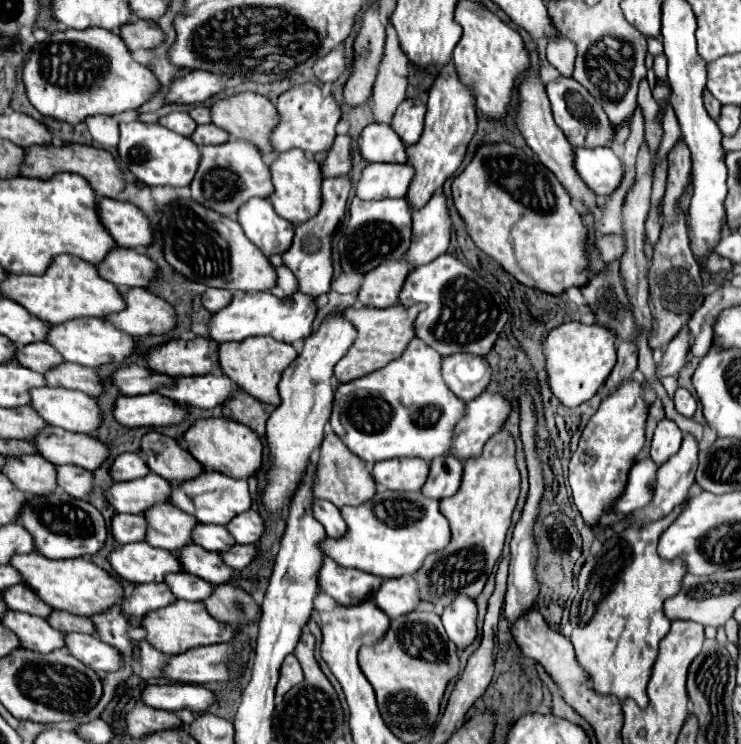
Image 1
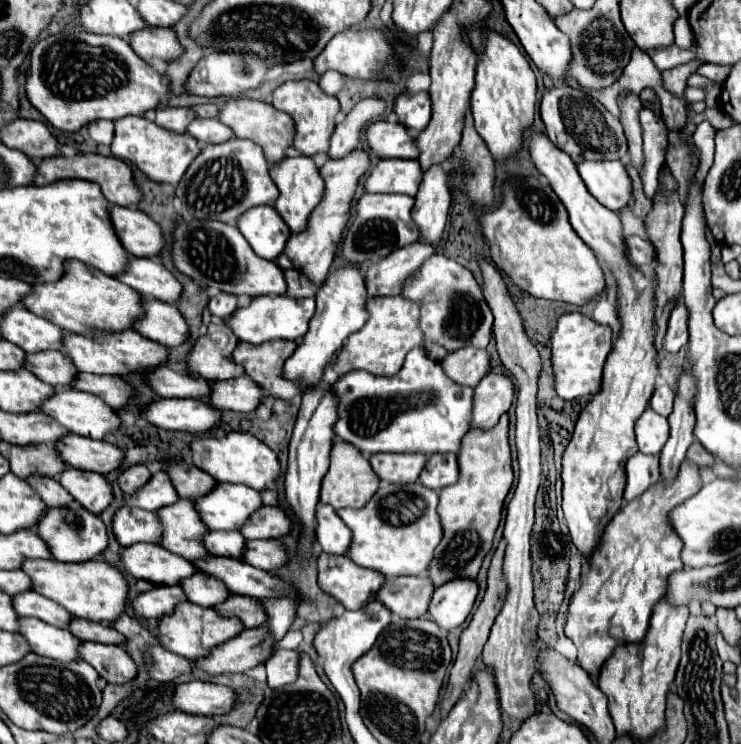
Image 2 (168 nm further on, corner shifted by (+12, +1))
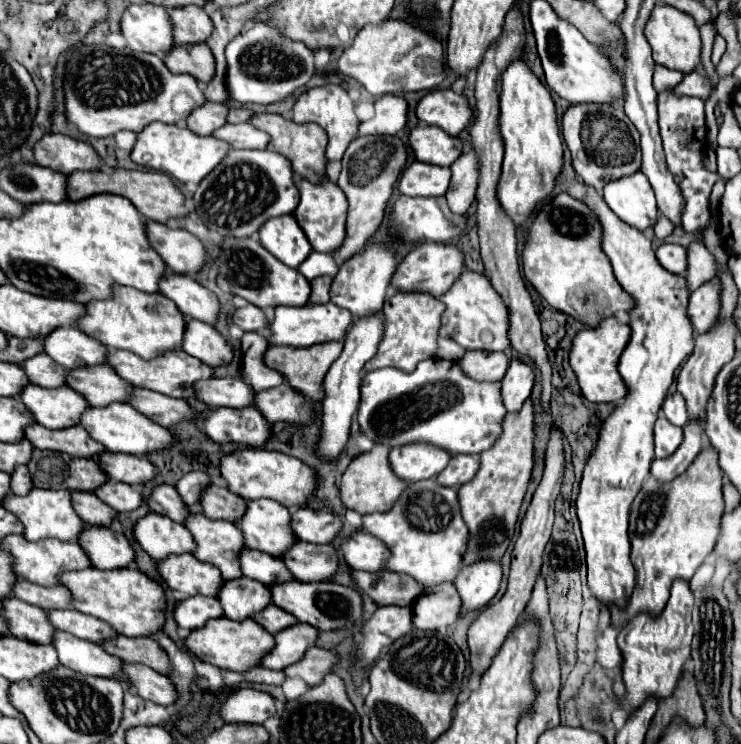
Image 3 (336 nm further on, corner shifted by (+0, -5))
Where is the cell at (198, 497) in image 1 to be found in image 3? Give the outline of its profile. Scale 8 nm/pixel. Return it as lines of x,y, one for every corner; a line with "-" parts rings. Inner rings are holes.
262,498
262,500
248,500
248,510
240,518
240,522
236,522
236,526
242,530
244,542
246,542
248,548
266,552
270,556
278,556
280,558
298,542
296,534
292,532
288,508
282,506
280,502
274,502
274,500
266,500
266,498

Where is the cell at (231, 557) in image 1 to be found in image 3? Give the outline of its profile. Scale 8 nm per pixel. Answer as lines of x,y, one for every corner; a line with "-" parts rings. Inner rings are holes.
296,542
282,560
300,582
326,582
338,570
338,554
332,544

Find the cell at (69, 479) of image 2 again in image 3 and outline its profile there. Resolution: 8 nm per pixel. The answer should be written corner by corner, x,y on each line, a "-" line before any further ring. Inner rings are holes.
108,480
106,484
102,484
94,494
100,500
104,500
108,506
112,506
116,512
136,510
144,502
142,492
138,488
124,482
114,482
114,480

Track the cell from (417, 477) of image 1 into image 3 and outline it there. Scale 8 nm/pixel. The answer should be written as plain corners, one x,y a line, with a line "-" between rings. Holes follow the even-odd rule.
406,444
404,448
392,448
390,464
394,472
406,482
416,482
424,478
438,476
450,462
452,456
434,444

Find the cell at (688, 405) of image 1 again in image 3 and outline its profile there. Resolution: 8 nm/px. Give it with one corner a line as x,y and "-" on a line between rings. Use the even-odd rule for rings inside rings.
674,392
672,396
666,398
666,402
664,402
664,414
666,414
666,418
674,426
684,426
688,422
686,400
684,400
684,396
680,396
680,392

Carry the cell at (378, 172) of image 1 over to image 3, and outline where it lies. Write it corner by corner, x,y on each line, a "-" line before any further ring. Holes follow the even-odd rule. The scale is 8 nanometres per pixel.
412,162
398,180
398,190
406,196
444,196
450,184
450,168

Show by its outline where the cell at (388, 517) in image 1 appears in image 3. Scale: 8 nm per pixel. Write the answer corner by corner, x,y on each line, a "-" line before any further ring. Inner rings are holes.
434,478
412,482
392,510
366,514
362,526
390,548
392,556
386,564
388,570
410,574
426,588
454,582
462,568
468,528
460,514
456,490
440,486

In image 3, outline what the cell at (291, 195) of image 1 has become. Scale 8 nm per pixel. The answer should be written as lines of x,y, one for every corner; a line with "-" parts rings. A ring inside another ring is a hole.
300,178
296,182
298,190
300,190
300,204
294,212
300,228
304,230
304,234
308,236
312,248
316,252
326,252
332,254
334,250
338,250
344,242
346,236
346,212
348,212
348,202
344,192
330,180
324,180
322,184
312,184
304,178

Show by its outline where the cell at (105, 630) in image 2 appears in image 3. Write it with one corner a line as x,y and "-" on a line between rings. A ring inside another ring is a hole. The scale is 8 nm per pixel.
118,636
112,640
106,640
102,644
102,648
112,654
118,656
120,660
128,662
128,664
144,664
160,674
166,674
172,670
170,660
166,656
166,652
160,652
160,646
156,640
148,638
128,638
128,636

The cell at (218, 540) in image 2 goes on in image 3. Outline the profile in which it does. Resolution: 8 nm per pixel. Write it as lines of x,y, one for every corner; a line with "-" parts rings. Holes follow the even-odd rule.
246,548
240,556
240,564
242,564
244,576
260,580
262,584
268,584
268,586
294,580
294,576
288,572
282,558
274,558
264,552
258,552
258,550

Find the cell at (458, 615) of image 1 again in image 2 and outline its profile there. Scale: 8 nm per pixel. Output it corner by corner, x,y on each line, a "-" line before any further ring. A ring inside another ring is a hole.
460,578
456,582
448,582
448,586
436,588
428,612
444,632
450,632
468,618
476,594
478,594
476,580

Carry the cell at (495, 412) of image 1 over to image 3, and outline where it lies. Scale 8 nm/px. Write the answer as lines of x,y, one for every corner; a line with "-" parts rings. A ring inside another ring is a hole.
512,360
502,380
502,398
508,412
518,412
522,408
524,400
532,392
532,386
534,386
534,368
520,360

